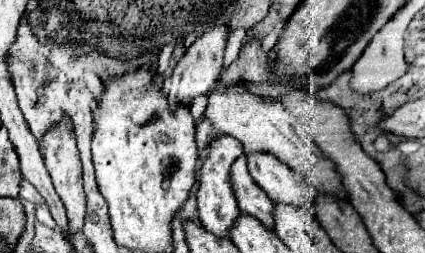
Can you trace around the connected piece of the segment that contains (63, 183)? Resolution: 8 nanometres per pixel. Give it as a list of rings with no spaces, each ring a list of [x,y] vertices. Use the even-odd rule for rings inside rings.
[[[60,125],[60,127],[50,129],[44,135],[42,147],[44,147],[44,151],[42,151],[44,163],[46,163],[46,169],[48,169],[50,177],[52,177],[52,185],[54,185],[56,193],[60,195],[60,199],[62,199],[62,203],[66,207],[70,235],[76,233],[76,231],[82,231],[84,215],[86,215],[86,197],[84,197],[84,191],[82,191],[82,165],[80,165],[76,139],[74,139],[74,133],[72,133],[70,125]]]

